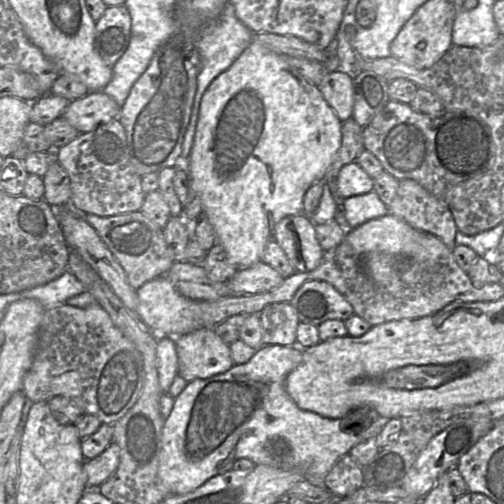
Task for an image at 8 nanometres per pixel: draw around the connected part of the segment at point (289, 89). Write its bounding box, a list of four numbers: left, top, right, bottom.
[184,41,342,269]

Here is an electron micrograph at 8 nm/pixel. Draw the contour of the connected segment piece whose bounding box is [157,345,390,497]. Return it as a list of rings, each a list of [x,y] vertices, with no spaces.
[[[263,345],[256,351],[253,357],[244,364],[234,364],[228,371],[214,375],[207,379],[195,379],[187,383],[183,391],[176,397],[173,409],[170,415],[166,418],[162,432],[161,432],[161,450],[159,453],[159,465],[157,471],[157,480],[159,488],[167,495],[183,495],[194,491],[208,479],[218,474],[225,473],[232,468],[235,461],[241,458],[246,458],[253,461],[256,465],[264,464],[280,469],[297,469],[301,471],[305,479],[312,484],[326,488],[324,480],[330,472],[334,464],[345,454],[349,454],[351,448],[356,444],[364,442],[372,437],[377,437],[382,431],[385,424],[390,420],[383,418],[376,414],[373,410],[362,410],[367,412],[367,417],[370,423],[363,426],[350,426],[347,421],[352,421],[356,416],[347,415],[340,419],[329,419],[319,414],[307,410],[300,409],[297,404],[292,400],[286,391],[286,378],[288,374],[294,370],[302,361],[303,350],[298,346],[283,346],[283,345]]]

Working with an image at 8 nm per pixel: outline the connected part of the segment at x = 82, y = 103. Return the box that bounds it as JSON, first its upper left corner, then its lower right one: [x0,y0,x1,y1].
[63,90,121,133]

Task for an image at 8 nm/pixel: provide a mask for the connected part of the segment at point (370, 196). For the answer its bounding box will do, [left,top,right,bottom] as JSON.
[343,189,389,228]

